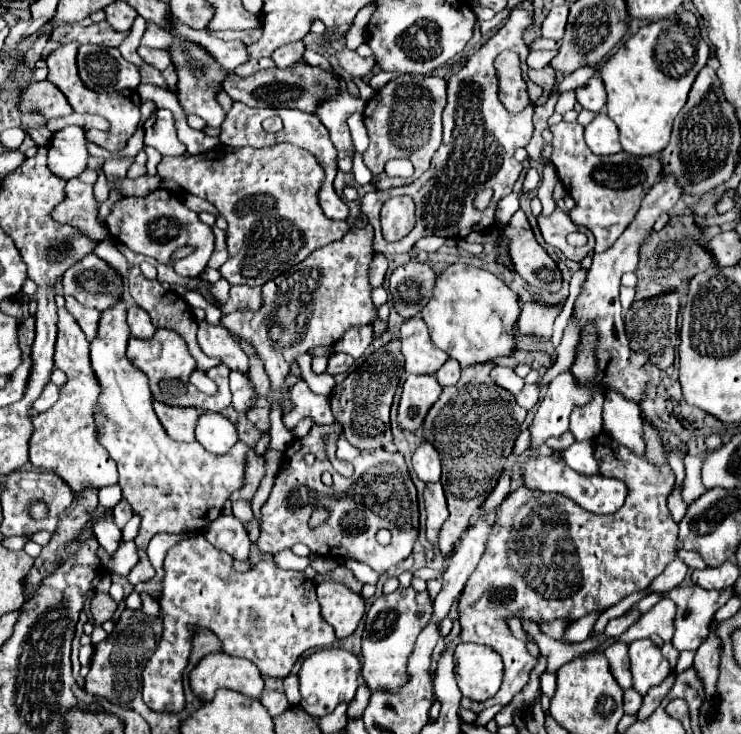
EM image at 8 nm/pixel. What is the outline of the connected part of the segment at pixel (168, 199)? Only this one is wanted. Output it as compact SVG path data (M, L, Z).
M159 187L153 193L145 195L145 197L125 197L123 203L115 203L115 211L111 211L111 215L107 217L107 229L111 235L115 235L117 241L125 243L129 249L133 249L135 253L141 255L149 255L159 263L169 263L171 253L181 247L181 245L193 245L195 253L177 261L173 265L175 273L183 275L183 277L199 277L203 273L203 269L207 267L213 247L215 247L215 237L209 225L205 225L195 211L187 209L181 199Z

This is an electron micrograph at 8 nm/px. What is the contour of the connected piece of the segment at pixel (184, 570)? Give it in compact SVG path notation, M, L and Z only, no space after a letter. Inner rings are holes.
M201 533L181 539L167 551L165 557L165 579L163 591L157 597L163 609L163 637L143 669L143 701L147 707L159 713L179 713L185 707L183 695L183 669L187 667L187 637L193 637L195 627L205 627L213 631L221 643L223 651L231 657L245 657L255 663L261 675L283 677L289 675L295 661L307 651L315 647L329 647L335 641L333 627L323 623L319 615L319 601L315 595L315 583L307 579L301 571L285 571L279 569L273 561L261 561L251 567L247 573L239 573L233 569L233 557L215 549Z

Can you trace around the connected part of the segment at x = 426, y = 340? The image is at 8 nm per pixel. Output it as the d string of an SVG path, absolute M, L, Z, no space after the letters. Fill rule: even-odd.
M419 315L415 319L403 321L401 343L407 373L435 375L439 367L447 361L447 355L431 343L427 325Z

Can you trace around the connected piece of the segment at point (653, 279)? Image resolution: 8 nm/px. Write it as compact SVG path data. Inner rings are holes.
M691 215L671 217L669 223L661 231L651 231L639 249L639 265L635 269L637 275L637 293L635 299L649 299L651 295L663 295L667 287L675 287L683 291L685 281L695 277L697 273L715 267L711 255L699 245L699 229L693 223Z

